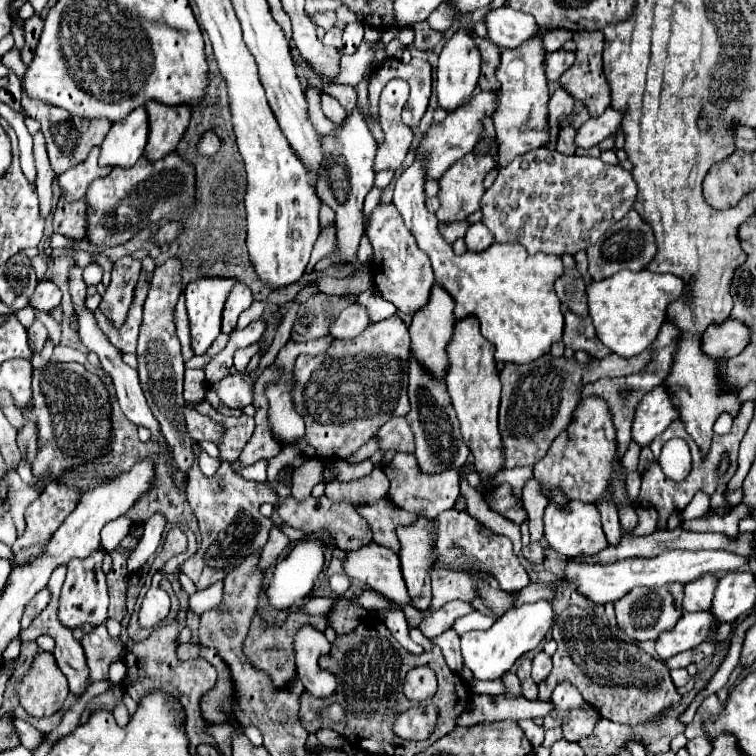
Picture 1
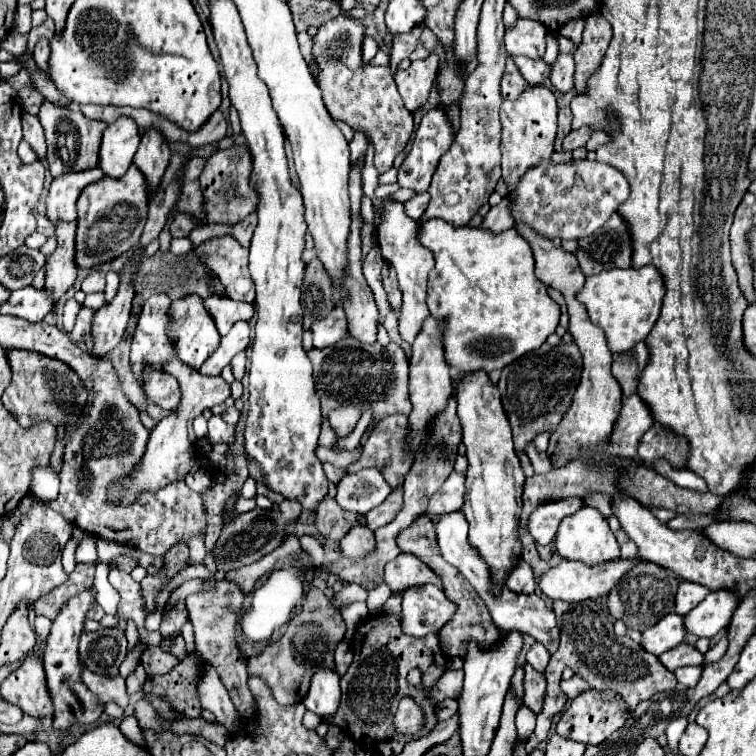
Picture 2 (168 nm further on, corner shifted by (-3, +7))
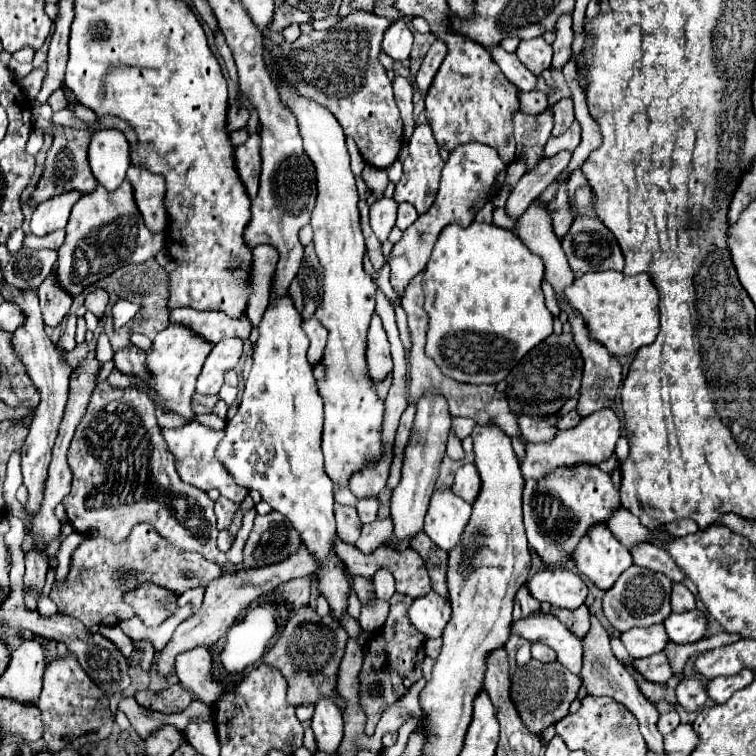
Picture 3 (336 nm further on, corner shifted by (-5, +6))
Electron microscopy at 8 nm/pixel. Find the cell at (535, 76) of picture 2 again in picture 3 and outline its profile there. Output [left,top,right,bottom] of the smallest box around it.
[489,45,537,91]

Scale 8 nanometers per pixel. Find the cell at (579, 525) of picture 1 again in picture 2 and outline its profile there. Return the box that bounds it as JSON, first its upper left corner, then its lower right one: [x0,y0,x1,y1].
[555,506,619,564]

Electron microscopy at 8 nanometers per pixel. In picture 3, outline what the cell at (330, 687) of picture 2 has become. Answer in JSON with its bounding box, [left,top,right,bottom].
[311,699,343,755]

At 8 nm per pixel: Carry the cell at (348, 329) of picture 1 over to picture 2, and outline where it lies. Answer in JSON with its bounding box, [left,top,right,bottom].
[313,306,349,348]

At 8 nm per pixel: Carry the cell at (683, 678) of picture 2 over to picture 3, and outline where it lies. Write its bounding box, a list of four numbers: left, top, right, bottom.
[677,677,707,713]

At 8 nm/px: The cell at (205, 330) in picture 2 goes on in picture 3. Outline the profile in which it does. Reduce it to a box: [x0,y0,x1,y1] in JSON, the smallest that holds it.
[107,325,213,419]

